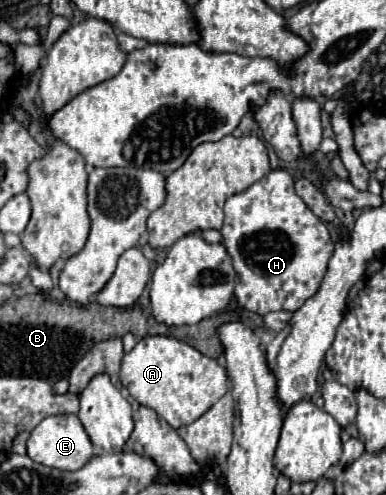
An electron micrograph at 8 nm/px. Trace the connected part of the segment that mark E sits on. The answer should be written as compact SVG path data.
M59 415L59 417L47 417L43 419L33 431L27 441L27 455L41 465L71 471L79 469L79 465L85 465L93 457L93 445L79 421L77 415Z

